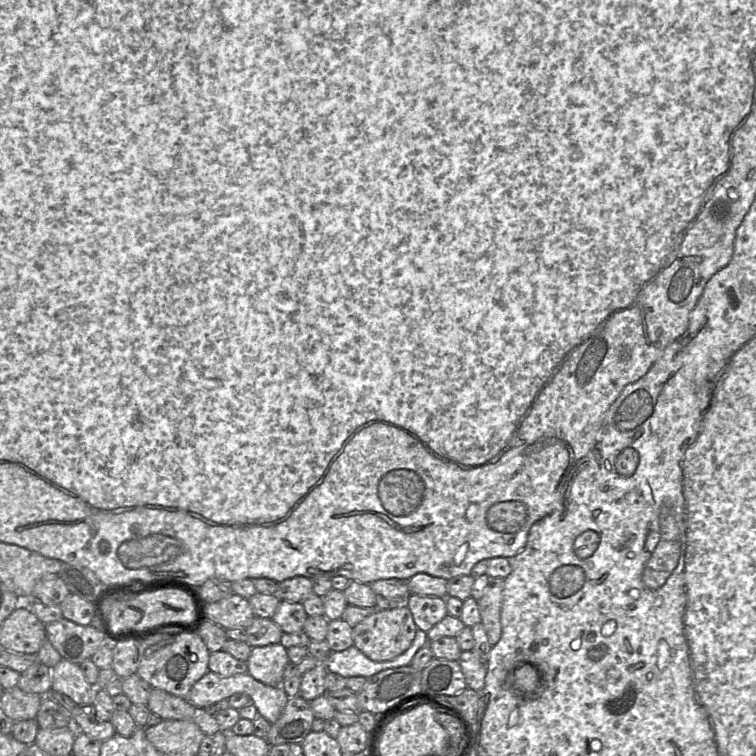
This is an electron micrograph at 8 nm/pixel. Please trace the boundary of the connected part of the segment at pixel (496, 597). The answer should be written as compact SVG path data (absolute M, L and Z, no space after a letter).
M490 578L483 596L478 600L481 623L491 646L498 643L502 635L501 611L504 590L503 578Z

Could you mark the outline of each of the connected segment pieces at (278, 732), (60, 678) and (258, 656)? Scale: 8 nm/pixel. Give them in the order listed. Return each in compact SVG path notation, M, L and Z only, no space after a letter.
M300 695L290 697L278 720L271 724L266 740L270 745L301 744L312 731L314 718L310 701Z
M61 659L51 671L51 691L67 695L76 705L91 705L96 687L86 680L79 664Z
M281 643L252 647L246 662L247 672L270 686L281 686L284 669L290 663L287 648Z

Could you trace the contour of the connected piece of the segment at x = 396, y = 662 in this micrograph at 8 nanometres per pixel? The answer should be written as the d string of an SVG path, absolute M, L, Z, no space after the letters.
M417 629L409 649L397 658L383 662L372 661L353 645L344 651L331 652L325 660L325 666L327 671L339 674L344 678L369 678L383 670L411 664L414 655L428 643L427 632Z

